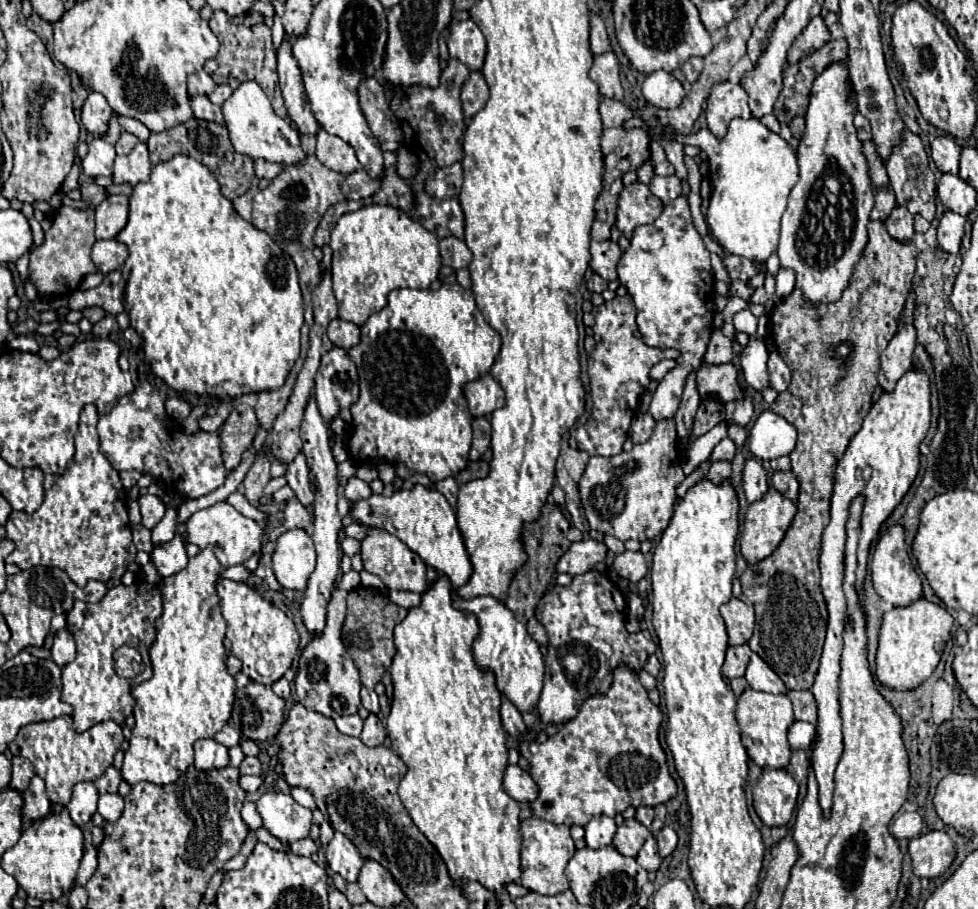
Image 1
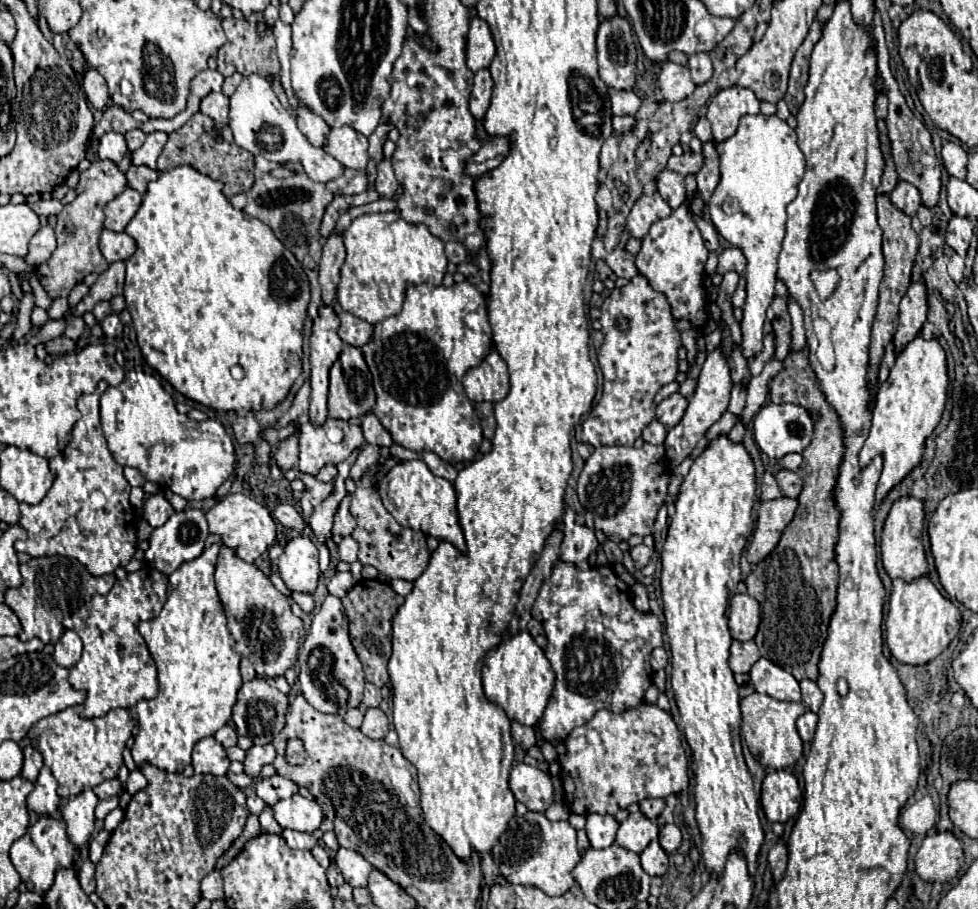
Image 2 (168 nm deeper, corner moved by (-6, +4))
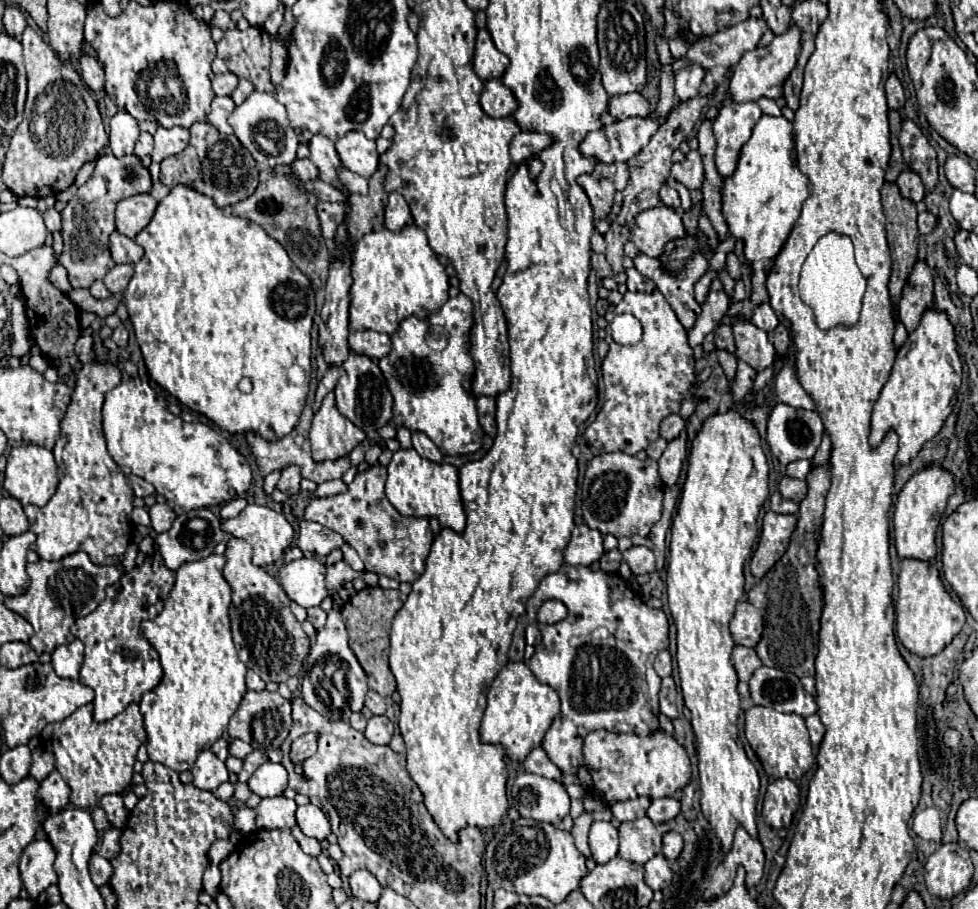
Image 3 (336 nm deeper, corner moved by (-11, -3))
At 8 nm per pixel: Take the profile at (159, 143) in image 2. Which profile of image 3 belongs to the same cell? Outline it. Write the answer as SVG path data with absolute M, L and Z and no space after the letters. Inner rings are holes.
M159 126L155 132L155 148L153 148L151 160L161 162L167 156L179 154L187 146L187 142L189 142L189 130L185 130L181 126L175 126L169 130Z

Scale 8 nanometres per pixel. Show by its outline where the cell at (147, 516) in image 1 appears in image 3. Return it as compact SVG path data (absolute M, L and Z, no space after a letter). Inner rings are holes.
M153 504L149 508L149 516L151 516L151 528L155 532L165 532L171 528L173 520L177 518L177 514L167 506L167 504Z

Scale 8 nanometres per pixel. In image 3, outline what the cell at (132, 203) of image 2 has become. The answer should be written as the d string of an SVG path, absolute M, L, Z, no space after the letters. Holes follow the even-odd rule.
M137 194L121 200L115 208L117 232L127 238L135 238L151 222L155 208L157 200L151 194Z

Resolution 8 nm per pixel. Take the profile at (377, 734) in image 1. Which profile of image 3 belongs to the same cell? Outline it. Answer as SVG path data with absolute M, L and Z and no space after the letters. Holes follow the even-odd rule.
M371 716L365 728L365 738L373 744L389 744L393 736L393 722L387 716Z

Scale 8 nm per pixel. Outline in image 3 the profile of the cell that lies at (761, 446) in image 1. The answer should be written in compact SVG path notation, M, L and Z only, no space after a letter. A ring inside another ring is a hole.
M777 404L767 420L767 444L771 448L771 454L787 466L789 462L795 462L799 458L813 458L823 436L823 422L817 412L809 410L797 410L787 404Z

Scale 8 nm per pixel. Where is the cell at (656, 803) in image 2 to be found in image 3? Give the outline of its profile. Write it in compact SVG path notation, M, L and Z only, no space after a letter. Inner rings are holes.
M659 798L659 800L651 800L651 806L647 808L647 816L651 818L653 824L661 824L675 818L679 814L679 808L681 806L675 798Z

